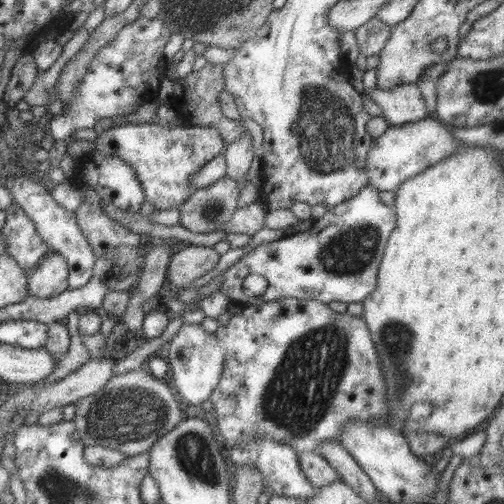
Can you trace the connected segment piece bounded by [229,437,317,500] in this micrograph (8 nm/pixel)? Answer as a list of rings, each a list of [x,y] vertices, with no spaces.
[[[255,437],[249,443],[233,445],[229,450],[229,460],[237,465],[255,467],[262,474],[265,487],[275,496],[285,496],[307,500],[313,498],[315,489],[307,483],[297,464],[297,455],[291,446],[267,437]]]

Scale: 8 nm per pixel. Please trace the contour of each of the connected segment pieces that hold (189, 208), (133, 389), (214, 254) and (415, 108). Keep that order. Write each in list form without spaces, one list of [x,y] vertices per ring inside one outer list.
[[[226,174],[206,187],[195,189],[177,209],[179,225],[191,232],[221,231],[238,208],[240,184]]]
[[[145,368],[113,375],[96,393],[77,399],[73,405],[75,412],[72,421],[84,446],[101,445],[121,451],[127,457],[148,451],[155,440],[183,420],[171,388],[163,380],[153,377]]]
[[[184,244],[172,253],[166,275],[174,290],[181,290],[194,280],[209,272],[220,254],[213,247]]]
[[[401,83],[387,90],[375,87],[363,89],[362,94],[377,104],[389,125],[417,122],[428,116],[425,101],[416,83]]]

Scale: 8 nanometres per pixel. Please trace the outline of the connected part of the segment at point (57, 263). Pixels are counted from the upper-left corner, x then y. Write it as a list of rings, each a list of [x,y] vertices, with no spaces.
[[[56,252],[45,255],[27,277],[28,294],[35,298],[51,298],[68,289],[67,263]]]

